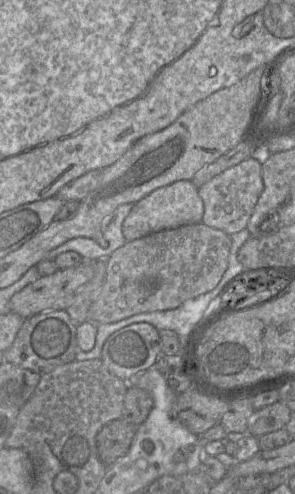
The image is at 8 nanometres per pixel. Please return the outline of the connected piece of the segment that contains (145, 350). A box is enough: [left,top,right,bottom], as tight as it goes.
[101,322,160,381]

